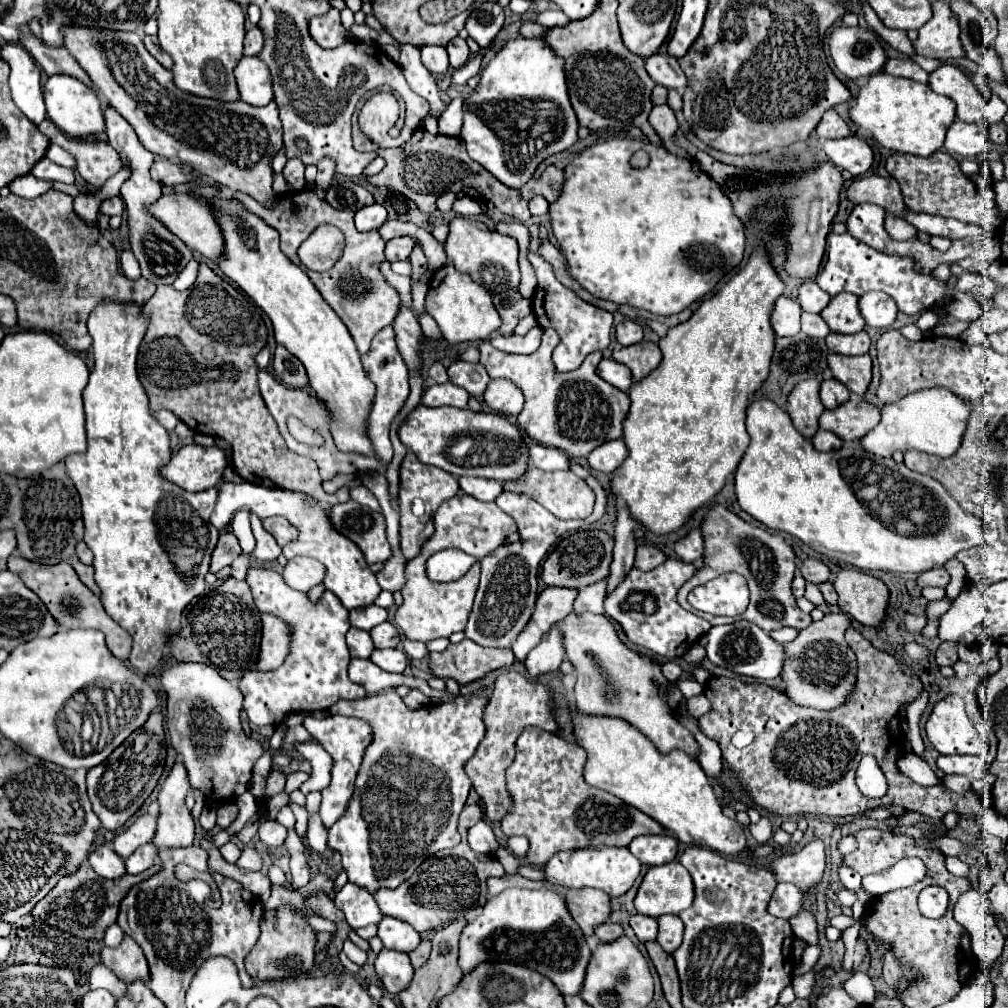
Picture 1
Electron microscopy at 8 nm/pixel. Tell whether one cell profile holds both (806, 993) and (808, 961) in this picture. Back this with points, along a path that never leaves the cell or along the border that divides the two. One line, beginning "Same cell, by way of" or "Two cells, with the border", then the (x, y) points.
Two cells, with the border (794, 976), (800, 977), (801, 975), (804, 975), (805, 973), (808, 973), (809, 971), (813, 970)

